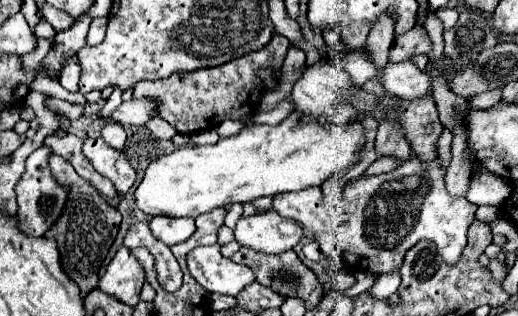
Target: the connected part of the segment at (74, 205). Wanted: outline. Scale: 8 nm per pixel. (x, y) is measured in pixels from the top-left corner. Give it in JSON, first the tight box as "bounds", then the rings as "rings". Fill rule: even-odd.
{"bounds":[45,156,121,296],"rings":[[[61,156],[49,158],[49,168],[55,176],[55,180],[67,190],[67,204],[63,210],[63,216],[59,216],[59,222],[55,222],[45,236],[51,236],[59,244],[61,264],[71,280],[75,280],[81,288],[81,296],[85,296],[91,288],[97,288],[97,274],[101,268],[101,262],[105,260],[121,224],[121,214],[117,208],[107,204],[107,200],[101,196],[99,190],[93,188],[91,182],[83,180],[75,168]]]}

